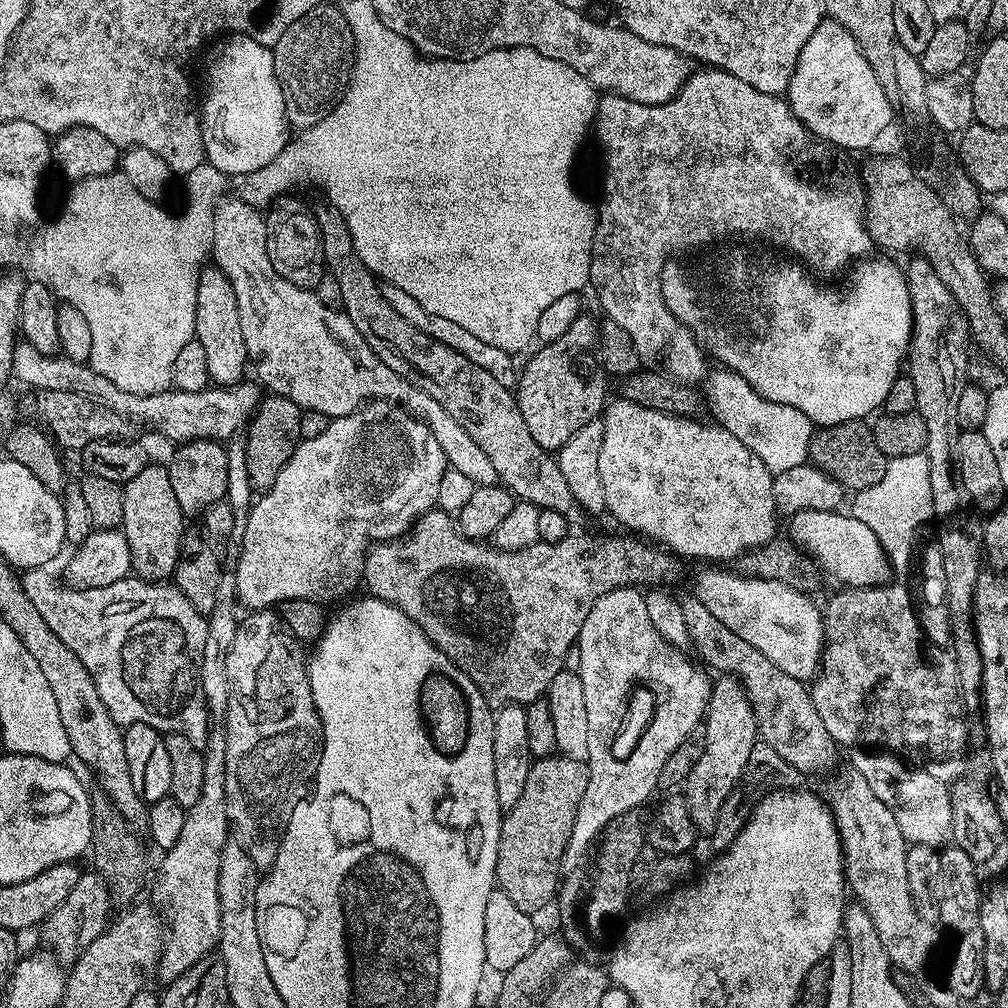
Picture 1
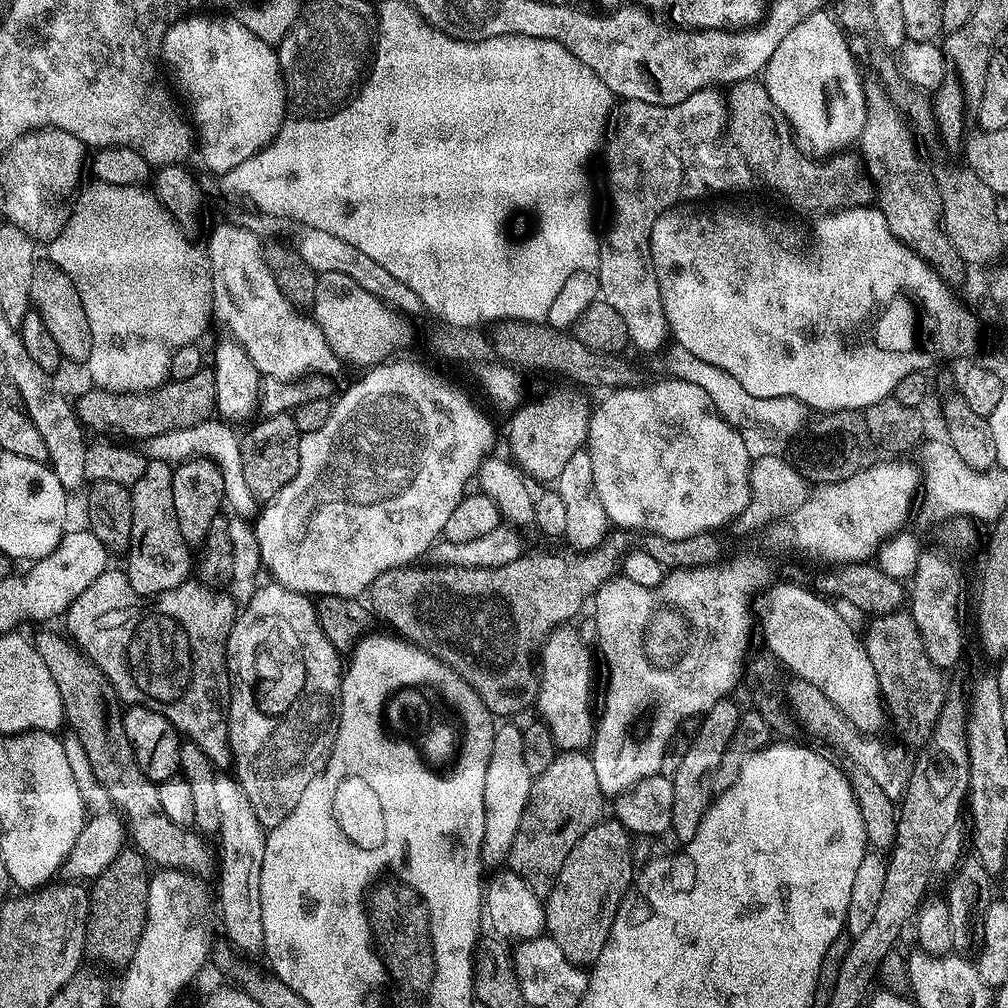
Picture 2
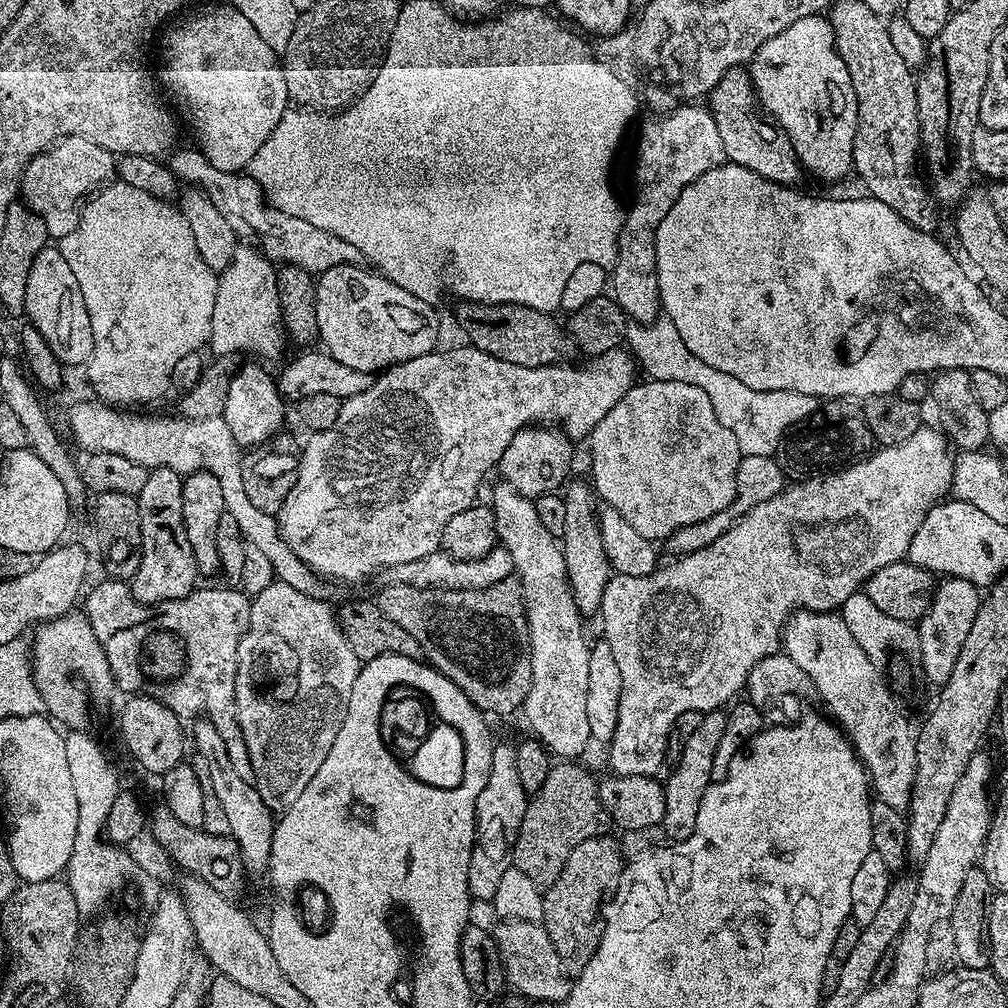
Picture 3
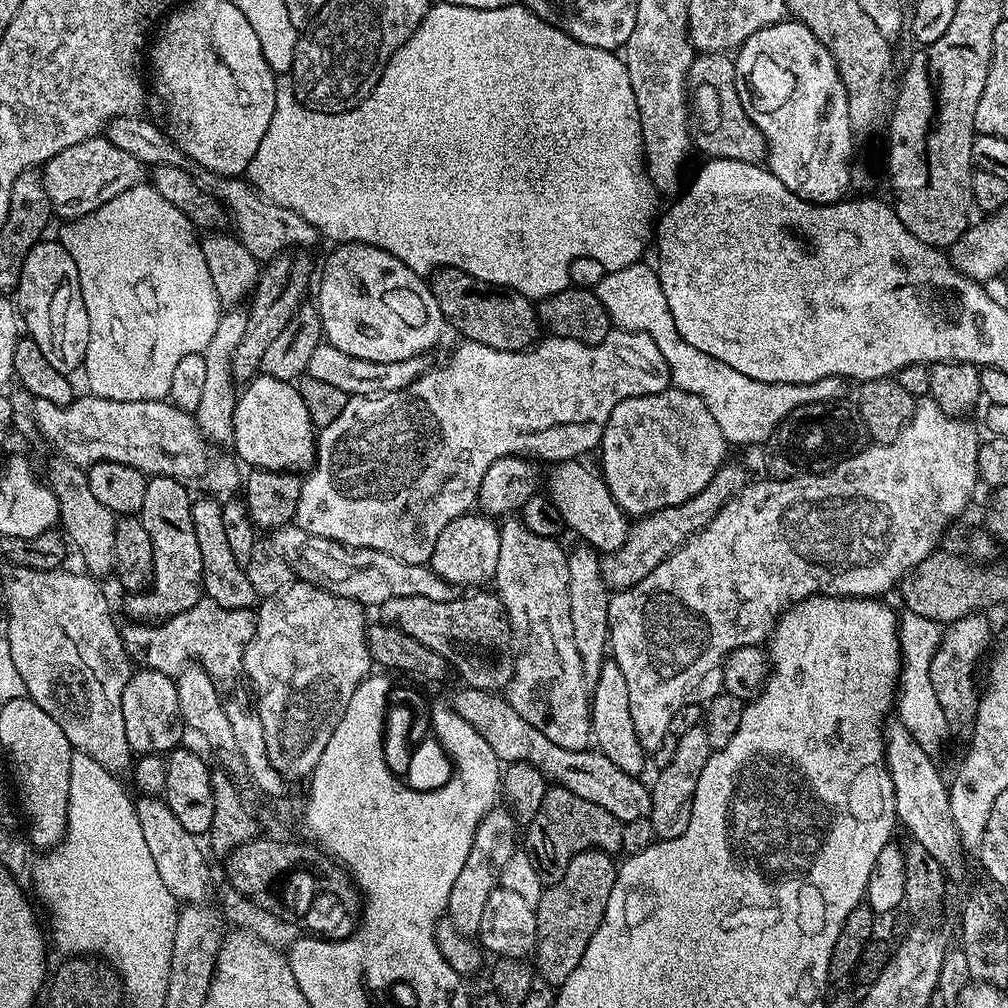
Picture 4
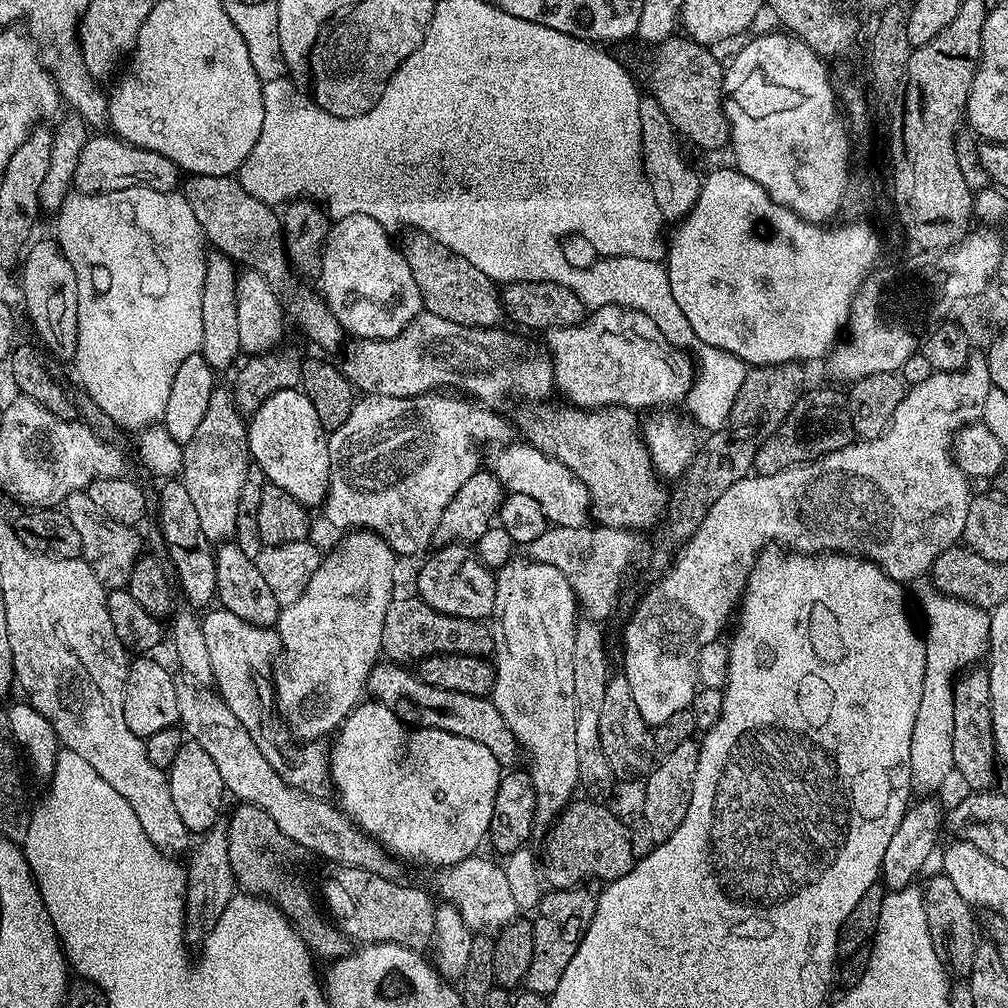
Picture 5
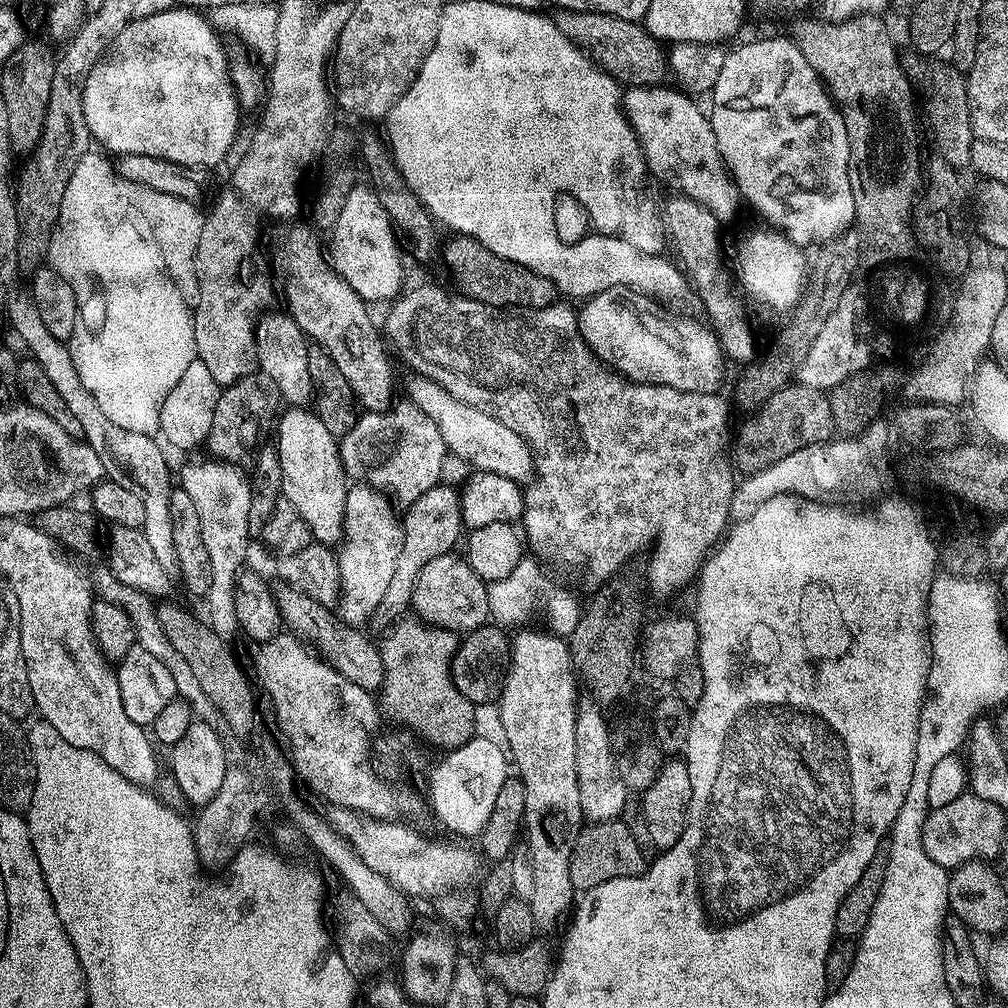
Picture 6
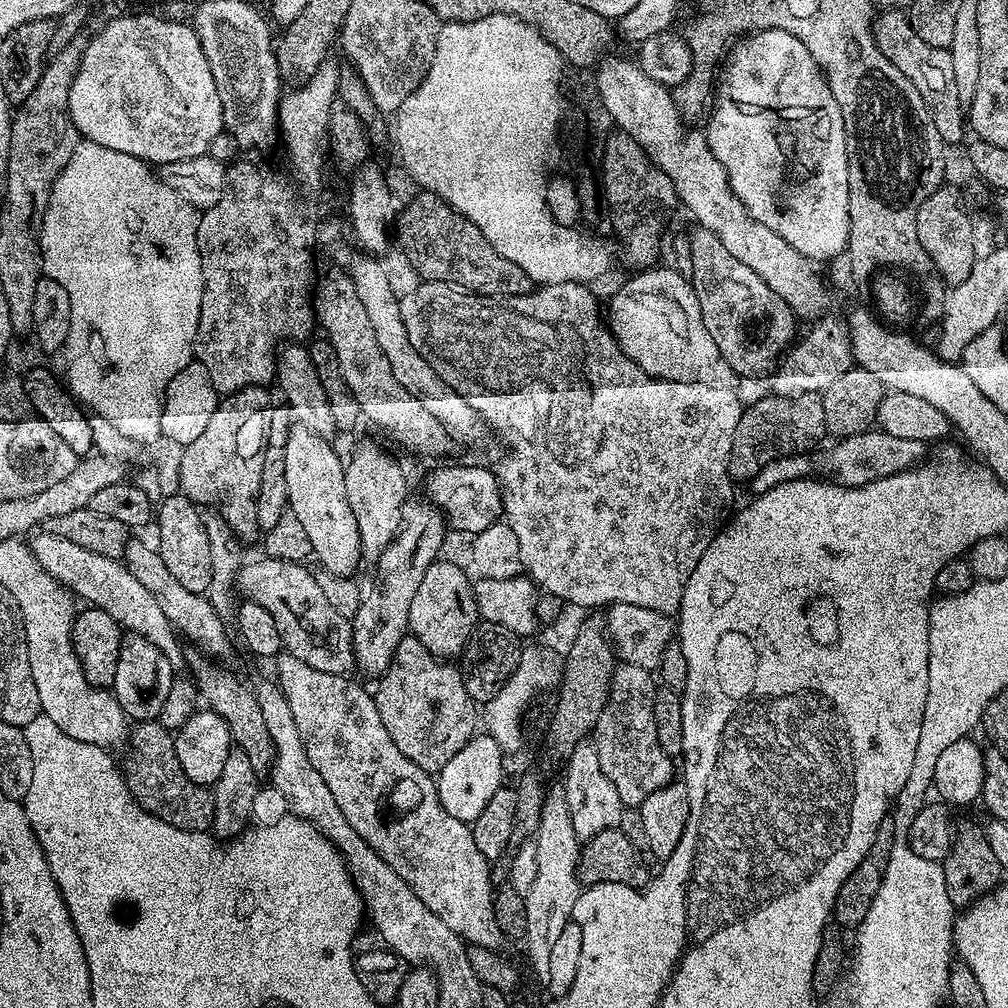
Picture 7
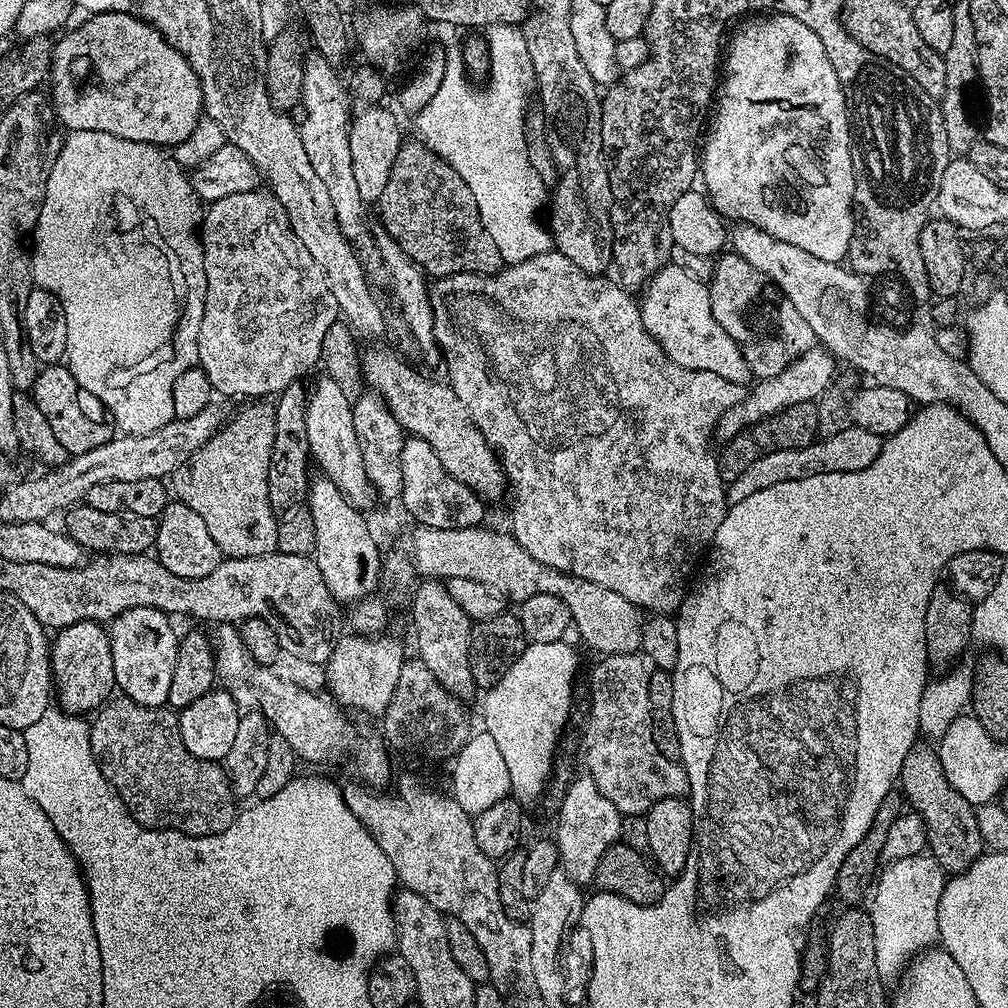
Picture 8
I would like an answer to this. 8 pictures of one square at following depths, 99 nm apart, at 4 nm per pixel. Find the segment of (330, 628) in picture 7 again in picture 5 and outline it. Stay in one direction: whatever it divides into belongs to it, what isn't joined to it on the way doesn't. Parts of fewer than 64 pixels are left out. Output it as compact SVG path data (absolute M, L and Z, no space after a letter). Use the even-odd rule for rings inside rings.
M377 661L368 675L367 691L373 692L376 695L373 697L390 709L395 709L396 704L404 704L407 700L415 702L426 715L432 718L427 720L427 727L446 730L448 733L470 738L471 741L481 742L482 746L486 746L503 767L508 768L521 763L519 760L522 760L522 749L520 743L514 738L514 730L506 726L505 719L489 697L430 686L429 683L422 682L413 671L411 673L404 668L407 667L397 661Z

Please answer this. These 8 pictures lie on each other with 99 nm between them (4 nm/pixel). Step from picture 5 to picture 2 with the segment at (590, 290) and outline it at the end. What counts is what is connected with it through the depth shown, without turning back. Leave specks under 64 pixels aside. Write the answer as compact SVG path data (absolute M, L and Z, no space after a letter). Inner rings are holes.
M676 346L673 349L671 375L678 380L694 382L694 386L702 386L702 390L710 394L710 402L714 402L718 414L722 414L722 418L730 422L738 434L742 434L742 442L746 442L746 450L751 456L779 456L789 451L790 445L799 437L806 423L803 404L789 396L754 398L754 394L748 393L742 387L742 382L738 382L738 378L733 378L731 374L726 374L726 370L710 366L710 362L702 362L702 358L694 358L694 354L685 348Z

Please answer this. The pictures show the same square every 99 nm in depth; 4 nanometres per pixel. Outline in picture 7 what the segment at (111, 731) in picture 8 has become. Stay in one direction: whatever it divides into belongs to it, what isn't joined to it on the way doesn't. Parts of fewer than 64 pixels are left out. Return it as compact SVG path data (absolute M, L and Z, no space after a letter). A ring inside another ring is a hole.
M141 720L126 740L128 757L122 760L122 775L135 800L150 813L178 826L178 830L208 832L214 818L214 795L205 785L190 782L176 757L176 741L169 729L156 720Z

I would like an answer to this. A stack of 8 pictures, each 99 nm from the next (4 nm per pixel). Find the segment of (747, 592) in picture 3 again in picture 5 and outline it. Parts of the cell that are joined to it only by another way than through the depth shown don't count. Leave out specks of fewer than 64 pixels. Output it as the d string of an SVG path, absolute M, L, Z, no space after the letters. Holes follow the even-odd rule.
M933 371L932 376L926 378L926 382L913 384L905 391L899 412L894 414L892 423L889 424L887 430L876 437L875 440L857 439L853 444L846 446L842 450L827 452L825 456L820 457L818 460L806 464L796 464L793 468L787 468L778 474L770 474L769 476L749 474L736 482L734 486L730 486L728 490L723 492L723 495L720 495L718 501L709 507L709 512L703 518L702 524L698 526L697 532L684 544L683 548L675 553L670 567L660 576L662 577L661 580L637 602L636 609L633 610L632 617L629 618L628 625L624 628L624 667L622 667L622 673L630 684L630 694L633 695L634 703L638 706L638 711L642 714L642 718L646 723L650 726L661 724L666 722L666 718L670 718L670 714L678 714L678 710L691 705L693 698L698 693L696 659L702 650L702 646L721 639L722 633L720 631L727 626L732 612L734 616L737 611L744 595L744 587L748 584L748 576L752 572L752 567L756 565L757 556L773 542L780 542L776 540L785 540L788 543L785 545L793 552L805 554L859 554L864 560L871 561L881 568L891 580L901 582L916 580L923 572L925 575L943 552L955 548L961 543L964 527L966 526L966 510L970 510L972 496L970 491L968 492L969 477L965 476L963 467L961 467L957 457L954 455L954 435L964 425L975 424L983 417L984 407L987 402L984 398L984 392L990 395L994 389L992 380L984 380L984 384L980 384L980 400L968 400L968 404L964 404L964 396L940 396L940 392L944 392L946 388L952 388L952 384L957 384L959 381L959 375Z

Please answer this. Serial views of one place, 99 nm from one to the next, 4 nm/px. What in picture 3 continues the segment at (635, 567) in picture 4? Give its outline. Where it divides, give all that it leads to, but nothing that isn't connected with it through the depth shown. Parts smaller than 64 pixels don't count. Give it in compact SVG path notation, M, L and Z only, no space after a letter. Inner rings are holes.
M741 455L740 465L738 466L738 474L736 475L736 497L730 506L726 506L724 510L718 510L716 514L710 514L708 518L702 518L700 522L690 522L690 526L682 526L678 530L674 530L666 537L666 545L673 553L673 557L689 556L698 550L702 550L706 546L710 546L710 542L722 538L722 534L726 530L730 530L730 526L734 526L734 522L738 518L746 515L751 508L758 506L760 502L766 502L768 498L774 498L774 494L783 492L786 487L786 477L780 468L779 462L772 456L745 456Z

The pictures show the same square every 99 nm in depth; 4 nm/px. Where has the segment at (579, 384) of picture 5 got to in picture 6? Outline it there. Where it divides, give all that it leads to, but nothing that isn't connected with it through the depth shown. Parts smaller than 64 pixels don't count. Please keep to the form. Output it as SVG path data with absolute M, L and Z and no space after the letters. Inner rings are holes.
M614 286L597 296L589 296L578 308L580 337L597 360L603 362L613 373L634 384L661 384L683 392L715 393L720 384L720 341L707 327L692 320L667 320L652 312L653 301L642 293L626 286Z

